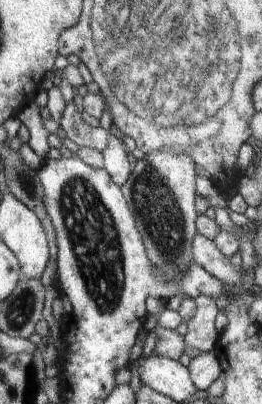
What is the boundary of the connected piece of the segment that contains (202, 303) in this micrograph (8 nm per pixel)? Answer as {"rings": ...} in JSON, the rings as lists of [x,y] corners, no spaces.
{"rings":[[[206,295],[195,299],[196,312],[194,318],[187,322],[187,333],[184,336],[185,344],[198,348],[206,353],[215,350],[219,334],[214,326],[214,320],[219,313],[216,301]]]}

